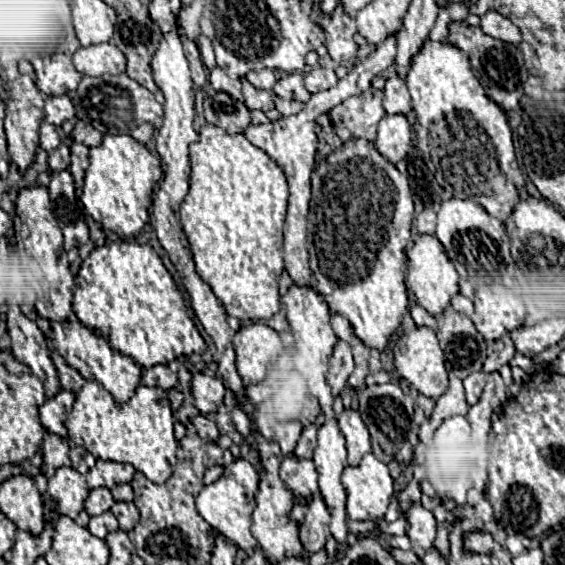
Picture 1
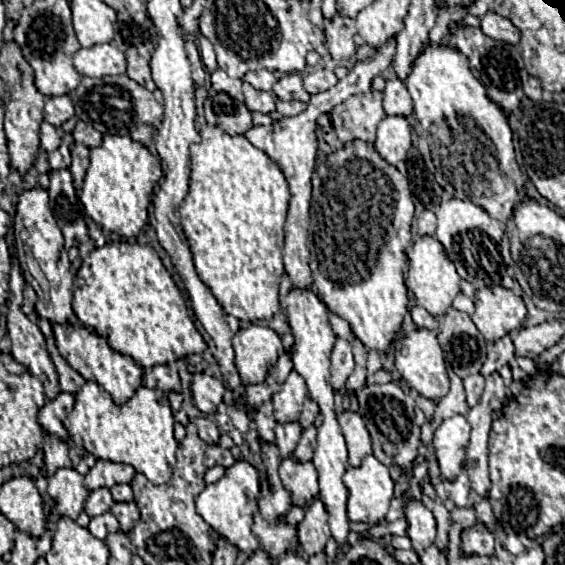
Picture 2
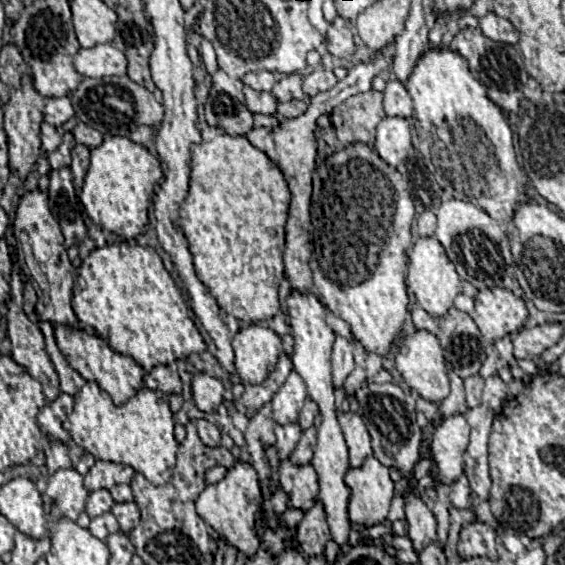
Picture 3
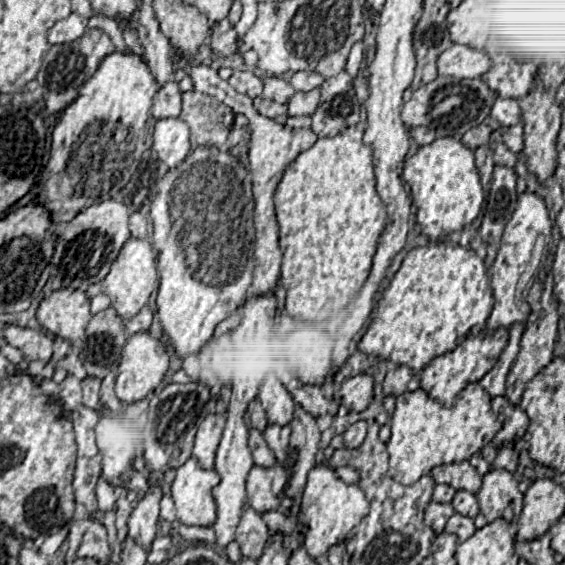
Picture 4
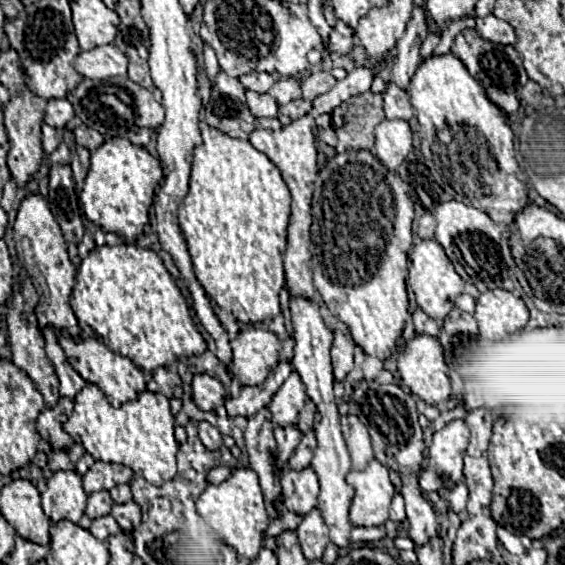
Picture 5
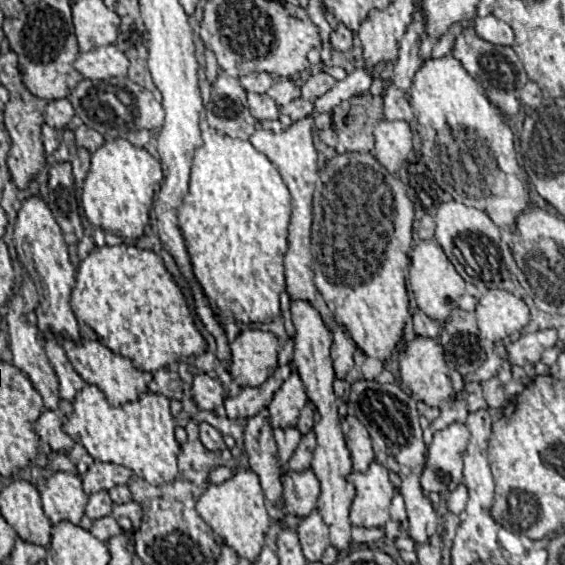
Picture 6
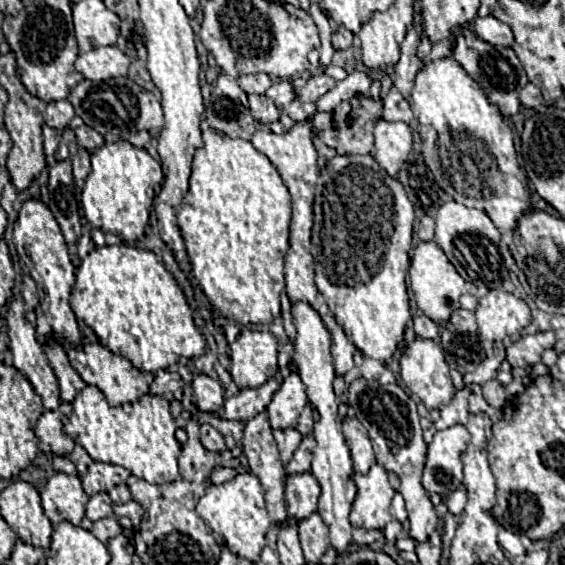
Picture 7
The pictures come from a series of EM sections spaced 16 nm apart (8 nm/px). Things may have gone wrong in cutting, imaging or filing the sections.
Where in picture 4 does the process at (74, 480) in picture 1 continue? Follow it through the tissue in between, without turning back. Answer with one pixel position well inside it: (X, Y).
(498, 499)

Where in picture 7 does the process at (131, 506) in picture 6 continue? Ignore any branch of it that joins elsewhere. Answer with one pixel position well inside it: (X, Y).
(129, 516)

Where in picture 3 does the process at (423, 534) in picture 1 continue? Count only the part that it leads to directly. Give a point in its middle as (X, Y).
(422, 529)

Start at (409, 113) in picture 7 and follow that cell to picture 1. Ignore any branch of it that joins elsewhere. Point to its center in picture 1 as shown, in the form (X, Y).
(396, 98)

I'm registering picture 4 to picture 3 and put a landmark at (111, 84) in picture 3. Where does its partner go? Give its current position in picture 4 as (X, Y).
(453, 84)

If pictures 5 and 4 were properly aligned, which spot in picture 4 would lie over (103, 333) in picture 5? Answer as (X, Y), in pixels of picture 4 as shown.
(461, 333)

